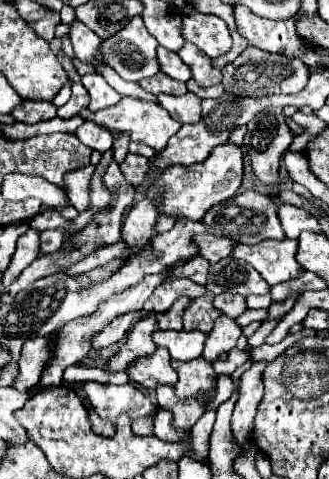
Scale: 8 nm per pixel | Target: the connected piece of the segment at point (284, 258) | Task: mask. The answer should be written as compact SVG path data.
M294 239L284 241L260 241L260 245L234 243L232 257L250 263L268 285L276 285L298 277L300 265L294 259L298 243Z

